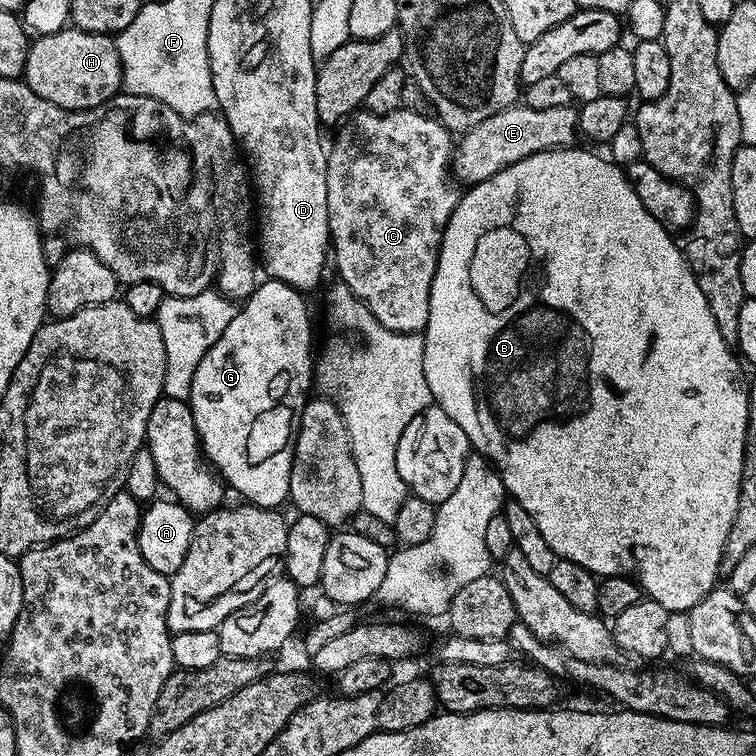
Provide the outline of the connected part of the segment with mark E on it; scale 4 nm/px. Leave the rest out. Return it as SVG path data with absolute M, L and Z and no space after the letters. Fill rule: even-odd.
M520 102L506 110L498 110L498 114L489 116L463 133L453 151L450 168L459 183L471 186L489 180L522 158L550 152L554 148L567 148L575 145L577 140L578 112L572 104L554 106L550 110L534 110Z

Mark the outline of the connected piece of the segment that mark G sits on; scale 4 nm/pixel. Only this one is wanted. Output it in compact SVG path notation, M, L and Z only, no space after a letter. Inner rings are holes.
M281 280L265 281L257 283L230 326L222 330L222 338L198 362L187 402L194 414L201 449L225 485L247 503L279 509L280 503L288 500L290 490L294 429L309 399L308 387L311 389L314 384L314 348L312 352L312 320L308 317L305 293Z

